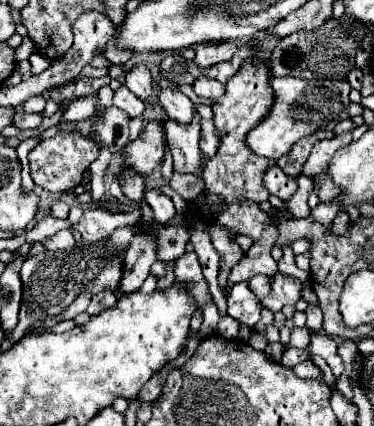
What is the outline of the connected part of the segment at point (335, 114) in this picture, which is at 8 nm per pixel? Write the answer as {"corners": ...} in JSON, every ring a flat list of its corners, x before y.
{"corners":[[288,76,272,78,272,88,276,92,276,104,268,120,264,120,264,124,258,124,246,140,246,144,260,156,278,160,280,156,288,154,302,136,308,136,316,130,334,130,338,122,350,118,348,94,352,88,346,80,304,80]]}

